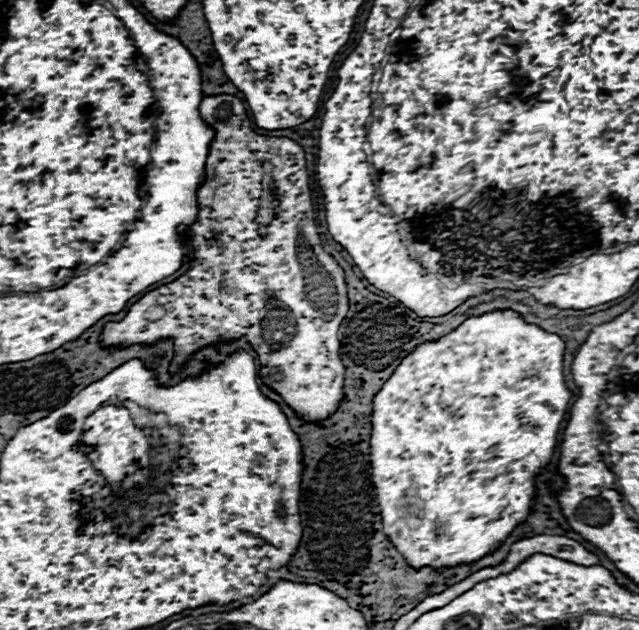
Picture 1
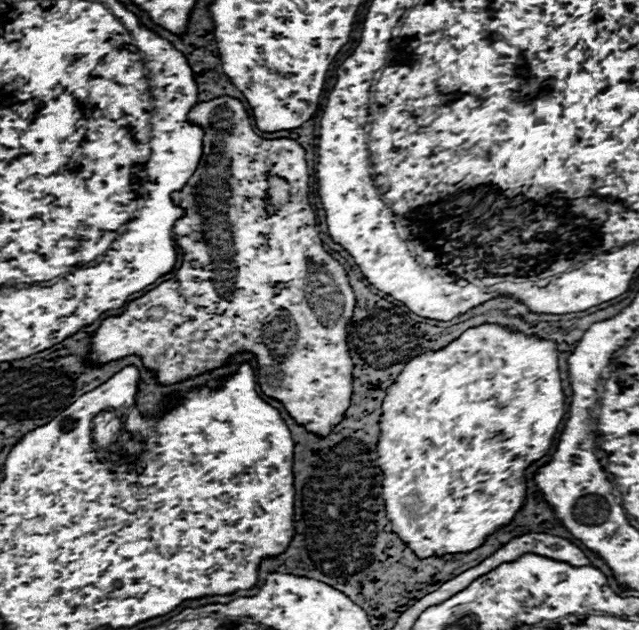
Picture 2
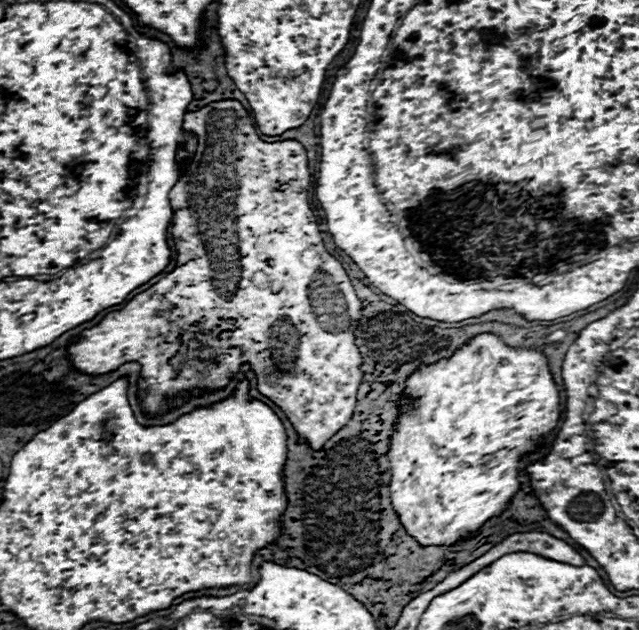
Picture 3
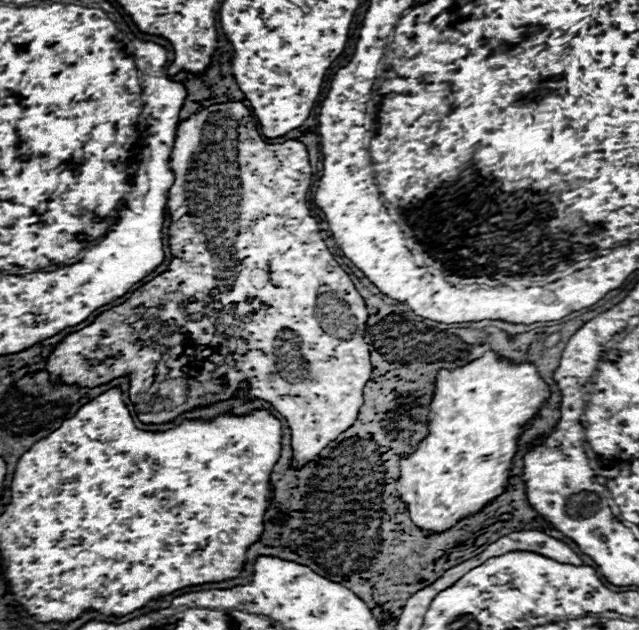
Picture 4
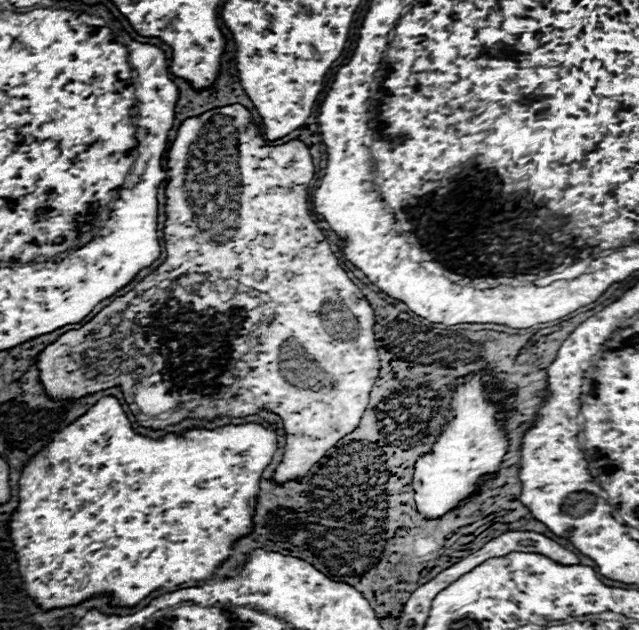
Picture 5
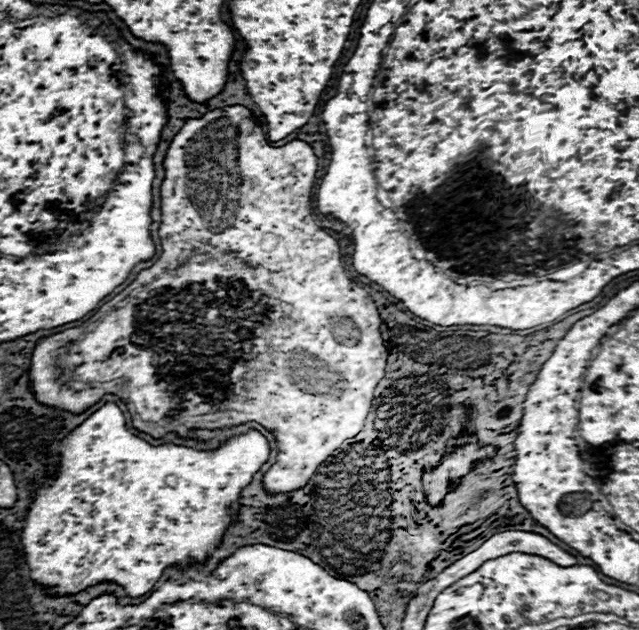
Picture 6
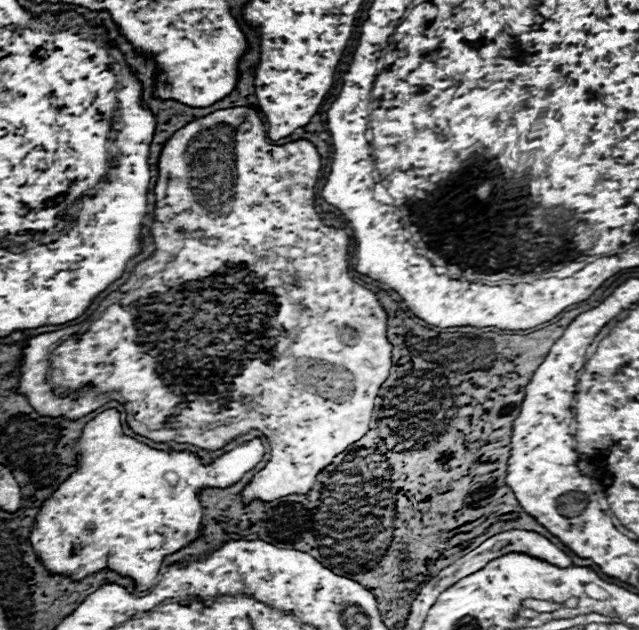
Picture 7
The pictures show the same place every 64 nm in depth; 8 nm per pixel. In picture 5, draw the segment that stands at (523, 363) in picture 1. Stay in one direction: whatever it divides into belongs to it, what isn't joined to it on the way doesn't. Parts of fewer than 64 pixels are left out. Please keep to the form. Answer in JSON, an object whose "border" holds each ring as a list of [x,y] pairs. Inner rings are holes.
{"border":[[[470,376],[464,386],[454,388],[454,418],[434,444],[434,452],[422,456],[414,468],[414,492],[418,512],[424,516],[442,516],[464,498],[472,484],[488,472],[494,472],[508,448],[504,432],[494,422],[494,406],[482,392],[478,376]]]}

